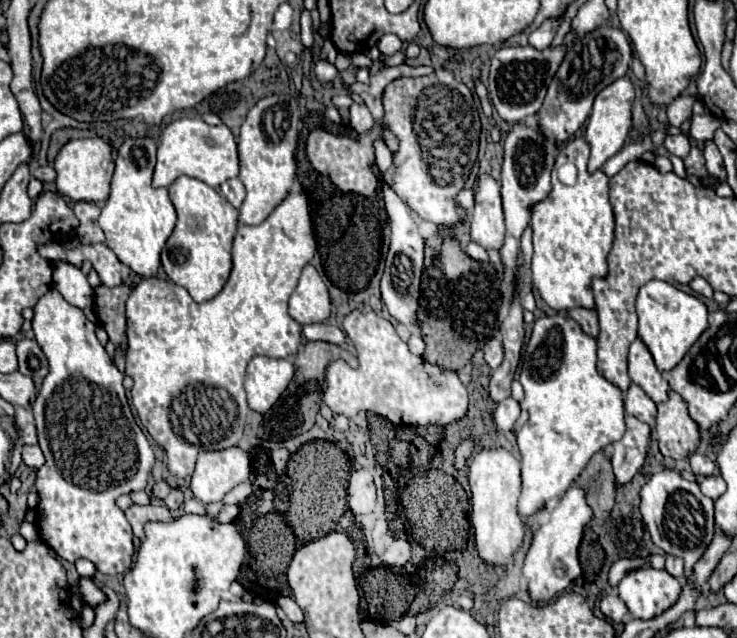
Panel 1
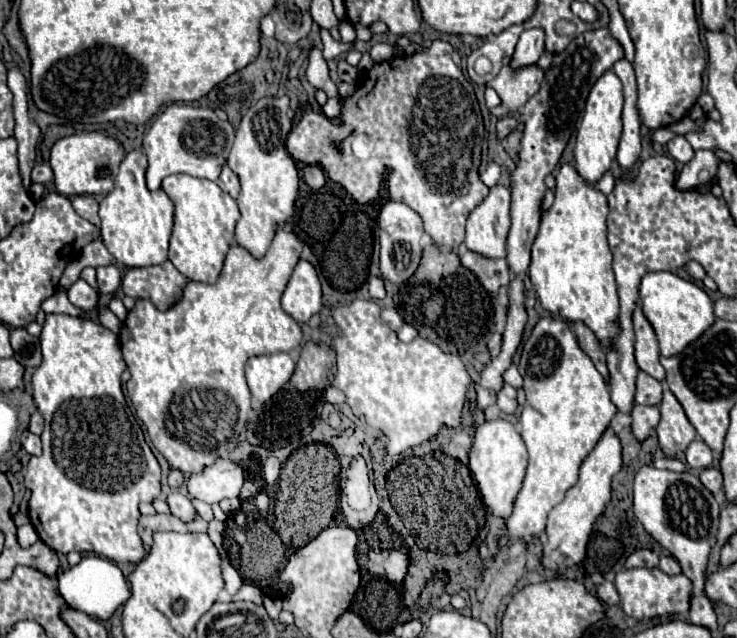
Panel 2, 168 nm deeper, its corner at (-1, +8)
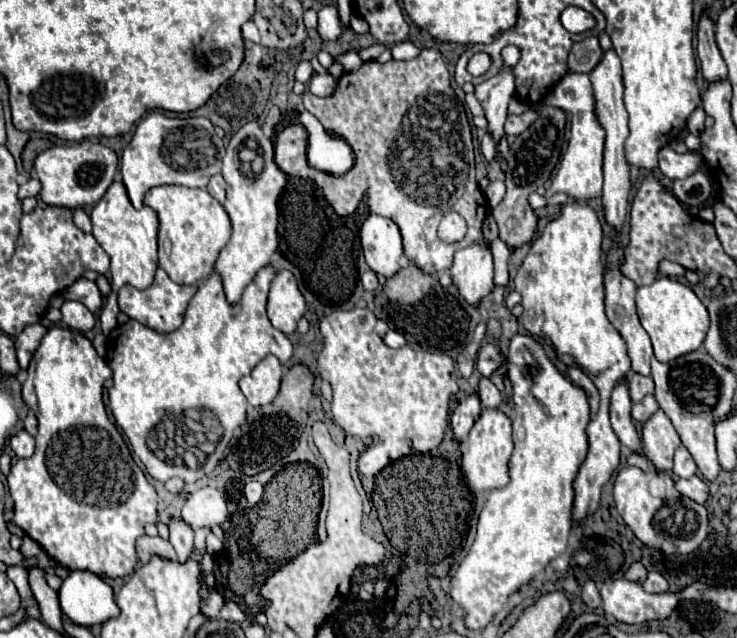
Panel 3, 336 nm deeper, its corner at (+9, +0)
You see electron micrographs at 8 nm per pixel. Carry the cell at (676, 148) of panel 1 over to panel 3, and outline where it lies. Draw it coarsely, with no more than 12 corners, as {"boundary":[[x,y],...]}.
{"boundary":[[659,152],[659,170],[671,178],[687,178],[705,168],[699,154]]}

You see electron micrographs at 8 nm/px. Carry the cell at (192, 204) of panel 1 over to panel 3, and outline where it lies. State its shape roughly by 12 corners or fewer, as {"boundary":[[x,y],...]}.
{"boundary":[[155,186],[158,266],[183,286],[205,280],[231,238],[207,190]]}

